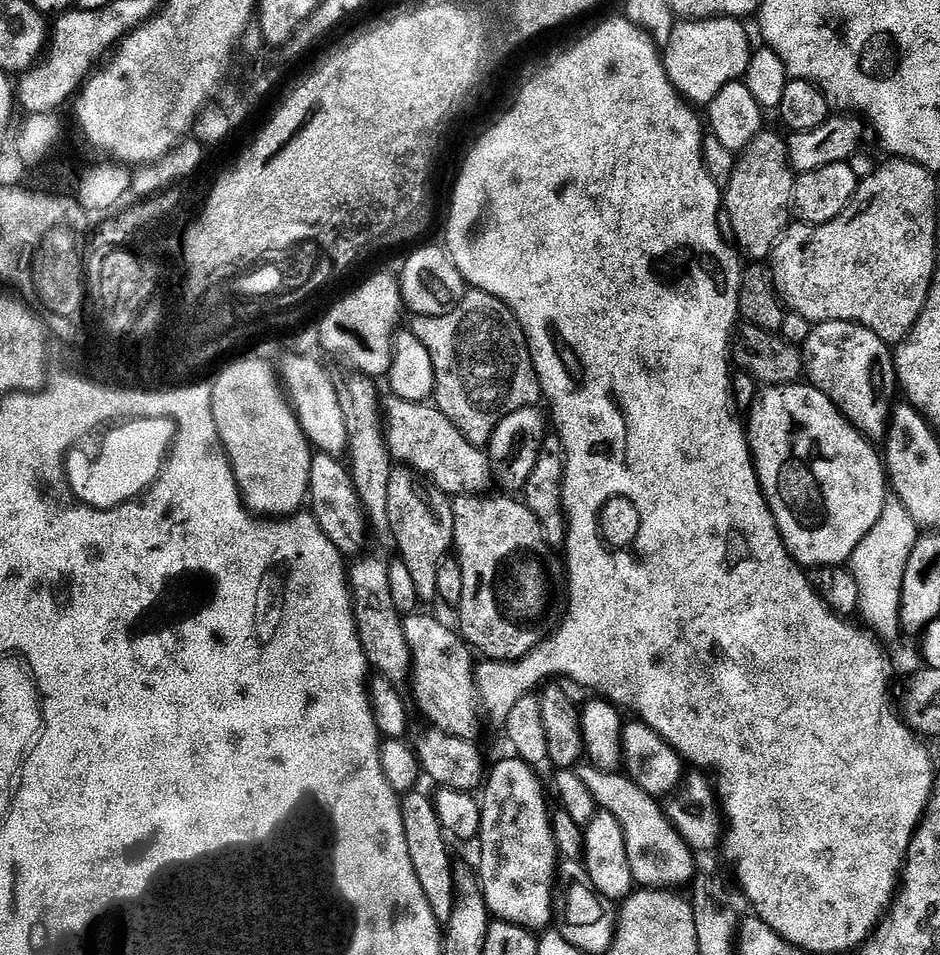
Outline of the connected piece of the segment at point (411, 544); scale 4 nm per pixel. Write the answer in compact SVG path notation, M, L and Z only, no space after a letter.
M407 466L393 467L388 483L386 521L396 535L396 544L404 555L401 556L402 562L414 582L414 590L420 595L421 601L428 602L437 599L438 570L453 551L456 531L453 501L447 495L428 496L419 479L421 477Z

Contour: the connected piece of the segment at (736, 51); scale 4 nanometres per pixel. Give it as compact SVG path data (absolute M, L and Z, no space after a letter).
M712 17L675 25L664 46L665 64L672 85L689 103L708 106L726 85L745 77L754 48L743 24L735 17Z

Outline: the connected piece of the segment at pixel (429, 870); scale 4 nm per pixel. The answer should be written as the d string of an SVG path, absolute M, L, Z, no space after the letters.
M416 790L407 793L401 801L411 861L414 862L419 881L422 882L424 893L427 894L436 920L441 924L446 924L452 917L452 905L455 903L454 870L452 865L450 866L447 852L449 849L438 822L435 803L430 796L426 797L419 792Z

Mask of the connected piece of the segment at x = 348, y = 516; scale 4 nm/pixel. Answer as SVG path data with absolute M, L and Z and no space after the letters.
M320 454L313 459L312 473L308 483L311 515L321 532L328 535L328 542L333 543L342 554L360 552L368 540L368 520L364 503L356 493L352 473L343 463L333 456Z

